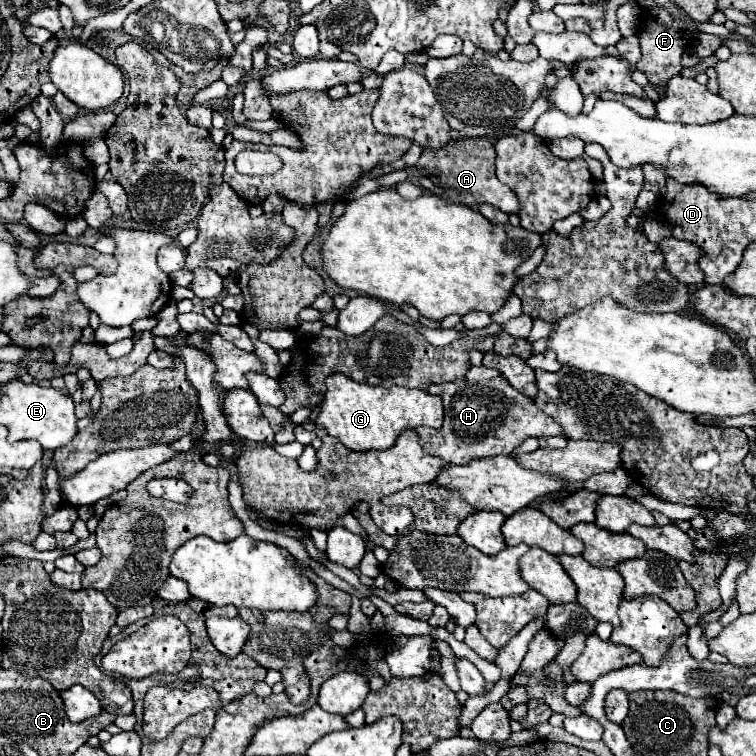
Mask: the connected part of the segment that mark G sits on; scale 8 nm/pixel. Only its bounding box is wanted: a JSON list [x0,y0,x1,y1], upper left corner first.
[316,374,442,452]

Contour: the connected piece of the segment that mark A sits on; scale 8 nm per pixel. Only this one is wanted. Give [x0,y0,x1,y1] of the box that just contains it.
[416,138,518,214]

